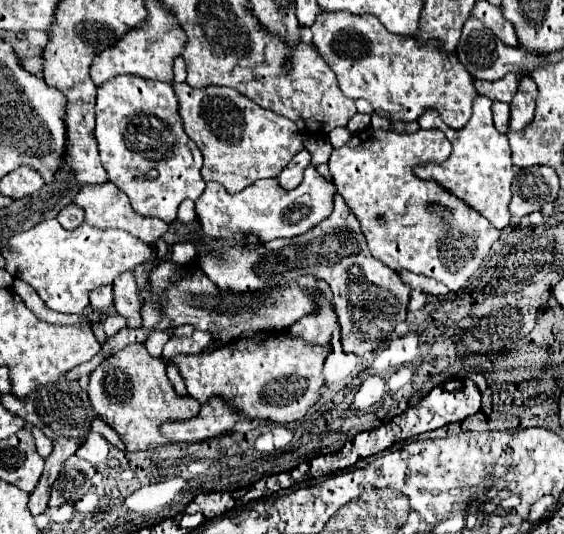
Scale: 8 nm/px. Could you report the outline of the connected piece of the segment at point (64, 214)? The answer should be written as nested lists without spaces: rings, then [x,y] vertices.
[[[74,204],[64,206],[64,208],[60,210],[60,214],[56,216],[56,220],[58,220],[64,228],[72,230],[72,228],[76,228],[76,226],[80,226],[80,224],[84,222],[84,210],[80,210],[80,208],[74,206]]]

